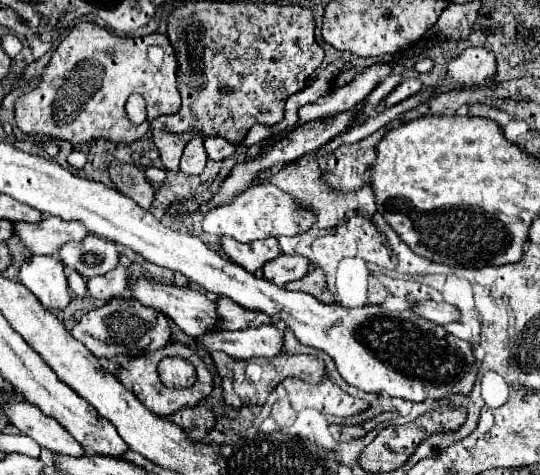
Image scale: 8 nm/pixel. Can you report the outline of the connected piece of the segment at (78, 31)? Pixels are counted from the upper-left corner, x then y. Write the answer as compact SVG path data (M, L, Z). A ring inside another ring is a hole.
M78 23L54 51L40 85L16 101L16 125L28 135L64 139L70 143L90 143L96 139L110 139L114 143L138 141L150 129L152 119L178 111L180 93L176 85L176 67L176 51L162 33L144 37L116 37L94 23ZM132 93L140 93L146 99L148 119L142 125L132 125L124 111L124 103Z

